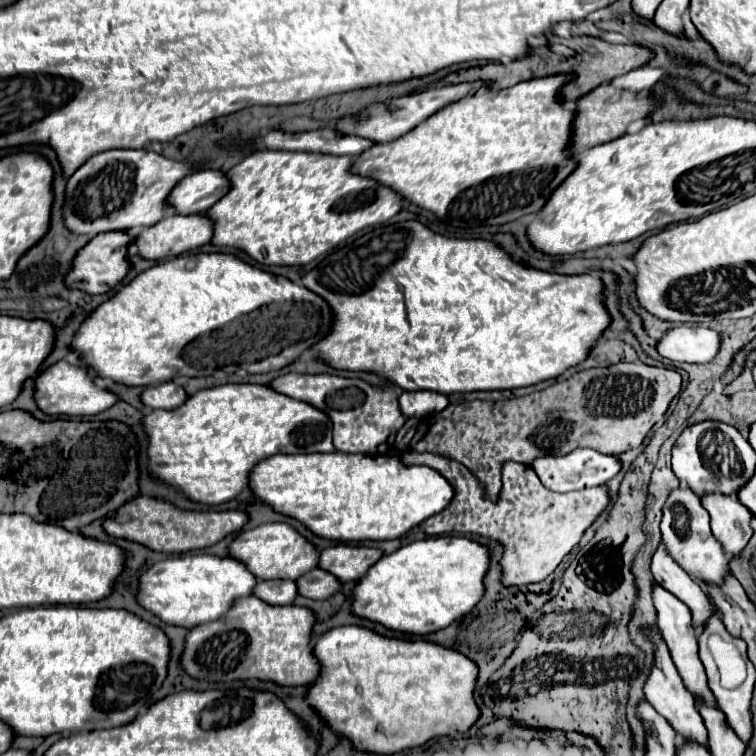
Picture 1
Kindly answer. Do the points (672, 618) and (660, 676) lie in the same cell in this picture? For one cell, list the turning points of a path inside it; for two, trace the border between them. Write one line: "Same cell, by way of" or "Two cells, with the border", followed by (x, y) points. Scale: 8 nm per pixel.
Two cells, with the border (656, 626), (670, 651), (673, 663), (677, 671), (679, 671), (685, 687), (696, 698)

